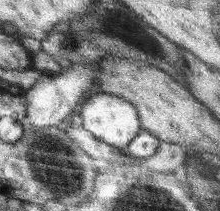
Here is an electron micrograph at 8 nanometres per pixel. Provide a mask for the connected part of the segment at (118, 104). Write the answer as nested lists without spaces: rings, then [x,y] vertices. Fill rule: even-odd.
[[[100,92],[83,103],[79,114],[87,132],[111,146],[123,149],[143,129],[139,126],[137,111],[136,106],[127,99]]]

